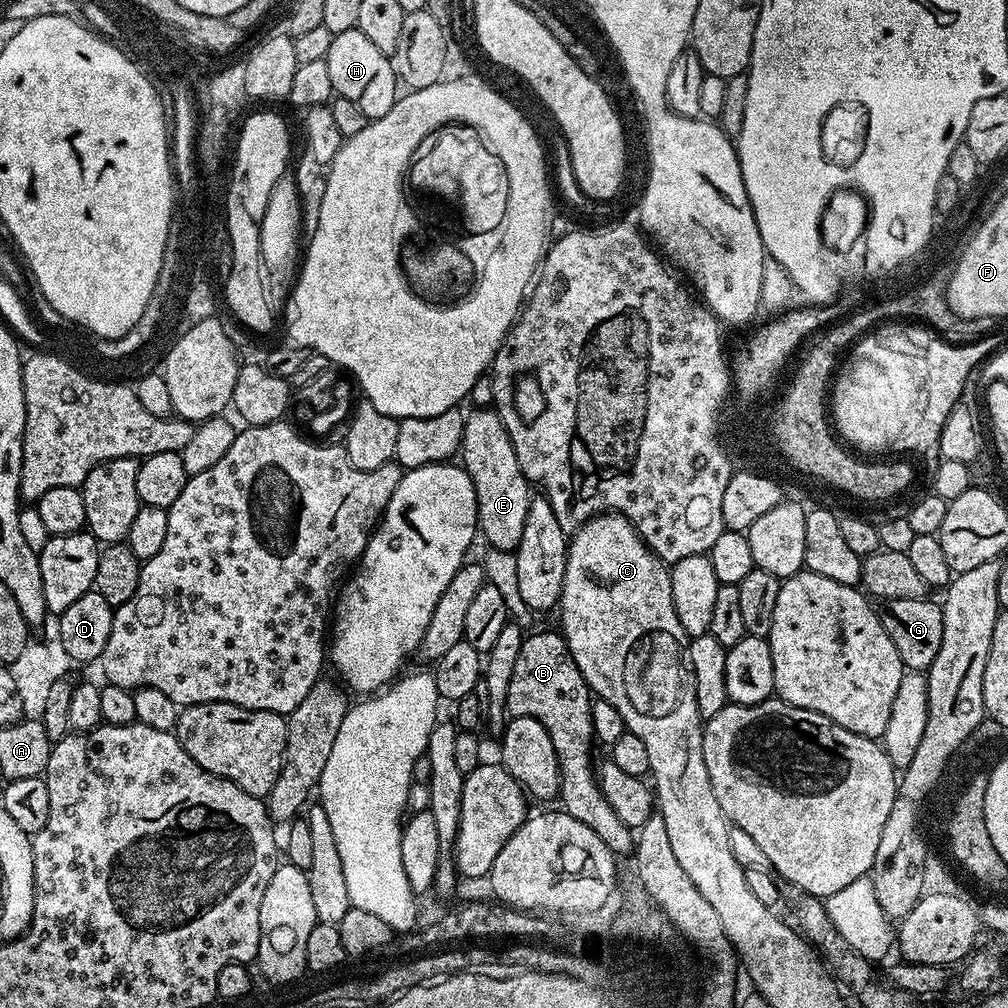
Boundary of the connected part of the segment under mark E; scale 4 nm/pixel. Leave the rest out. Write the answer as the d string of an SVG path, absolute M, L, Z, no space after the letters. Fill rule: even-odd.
M491 407L476 408L465 415L458 456L462 467L474 482L479 535L482 540L484 536L489 549L515 553L518 542L522 542L522 530L526 527L526 510L530 510L534 492L522 474L522 466L518 466L518 458L514 454L510 434L506 434L502 418Z

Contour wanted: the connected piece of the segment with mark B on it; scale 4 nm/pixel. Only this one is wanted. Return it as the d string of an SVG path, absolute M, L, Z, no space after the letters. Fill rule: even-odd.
M556 630L535 632L525 635L521 642L509 693L506 695L507 715L534 718L546 726L546 734L550 734L550 742L554 742L560 763L558 800L564 803L561 804L563 811L578 818L578 822L590 826L590 830L594 830L594 834L598 834L598 838L602 838L602 842L606 842L614 854L631 853L634 848L633 829L626 827L622 818L614 814L610 802L606 802L592 760L593 693L582 678L582 670L578 670L578 662L574 662L574 654L570 654L570 646L563 635Z

